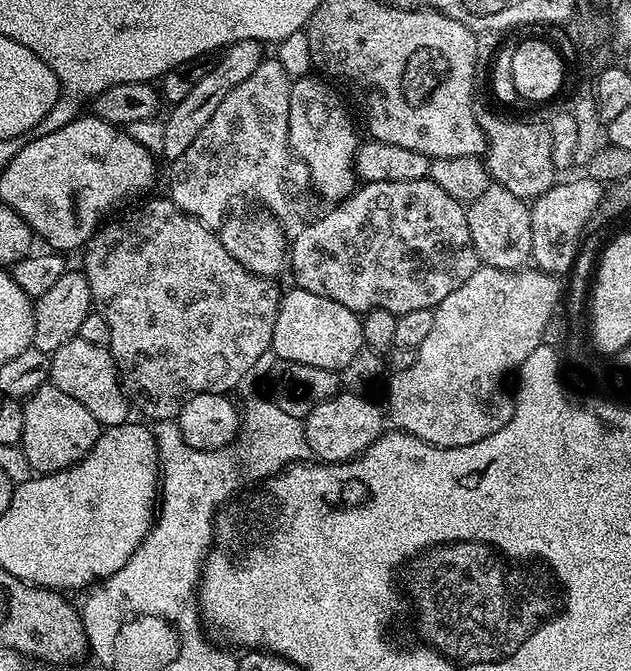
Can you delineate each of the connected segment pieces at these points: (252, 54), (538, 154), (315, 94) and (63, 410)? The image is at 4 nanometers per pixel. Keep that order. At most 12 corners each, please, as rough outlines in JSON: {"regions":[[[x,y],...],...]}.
{"regions":[[[239,40],[219,53],[171,105],[160,148],[184,157],[226,94],[266,59],[259,40]],[[474,108],[488,175],[532,202],[558,180],[550,131]],[[301,76],[288,146],[328,202],[354,188],[358,147],[337,89]],[[55,386],[23,401],[29,469],[58,472],[87,455],[101,424]]]}

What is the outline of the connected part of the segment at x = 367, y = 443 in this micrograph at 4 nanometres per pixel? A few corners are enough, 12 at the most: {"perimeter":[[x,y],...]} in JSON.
{"perimeter":[[352,390],[303,421],[309,453],[339,464],[367,450],[386,416]]}

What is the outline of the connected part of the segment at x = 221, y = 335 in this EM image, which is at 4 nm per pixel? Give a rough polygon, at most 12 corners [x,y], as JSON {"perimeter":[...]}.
{"perimeter":[[170,198],[82,271],[131,407],[168,422],[272,347],[282,299]]}

